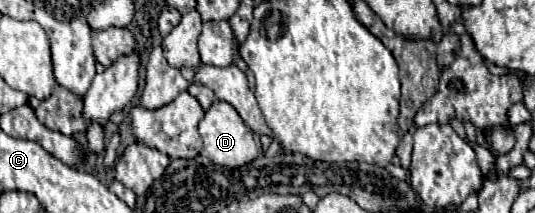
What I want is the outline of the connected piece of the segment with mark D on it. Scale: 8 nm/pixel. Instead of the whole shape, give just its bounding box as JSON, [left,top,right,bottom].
[199,102,260,168]

